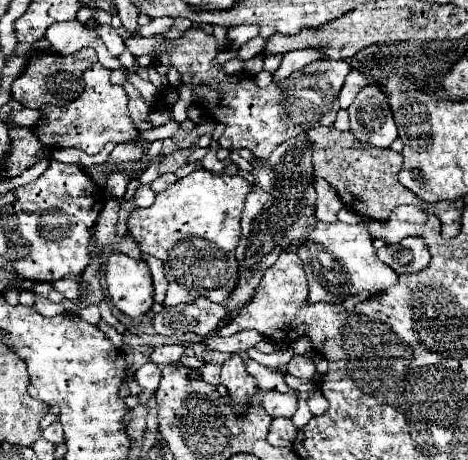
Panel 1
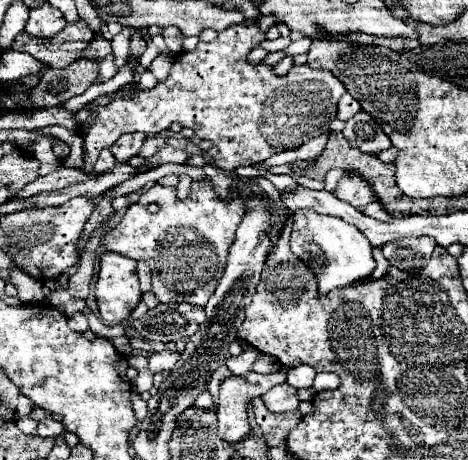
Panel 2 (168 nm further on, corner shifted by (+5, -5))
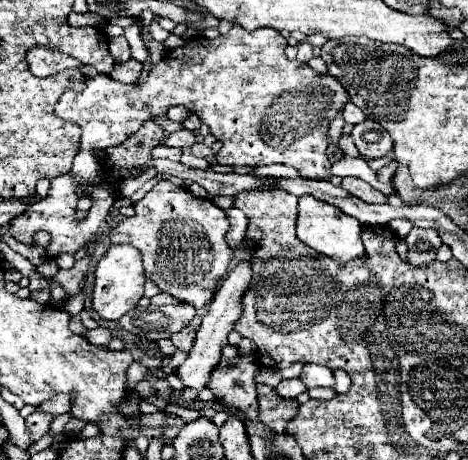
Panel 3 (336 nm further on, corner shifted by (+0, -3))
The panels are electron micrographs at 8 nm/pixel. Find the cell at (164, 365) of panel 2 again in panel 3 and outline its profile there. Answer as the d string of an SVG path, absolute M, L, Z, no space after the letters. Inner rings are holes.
M191 324L185 326L185 330L179 330L177 334L171 334L171 340L173 340L175 348L179 348L183 352L189 352L191 350L193 338L195 338L195 328Z

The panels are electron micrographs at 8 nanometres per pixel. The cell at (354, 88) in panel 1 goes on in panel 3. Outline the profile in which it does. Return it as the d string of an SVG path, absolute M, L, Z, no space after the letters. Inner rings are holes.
M349 102L349 104L345 106L345 110L343 110L343 118L345 118L345 122L357 124L357 122L363 122L363 120L365 120L365 114Z

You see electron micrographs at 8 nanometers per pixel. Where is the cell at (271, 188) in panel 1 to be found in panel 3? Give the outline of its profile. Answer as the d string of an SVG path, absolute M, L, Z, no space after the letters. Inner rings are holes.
M241 262L239 266L235 266L227 280L221 284L221 288L215 292L211 304L209 304L209 312L205 314L199 330L197 330L197 338L193 342L193 348L189 350L187 360L177 368L177 376L183 380L185 390L181 390L179 396L179 404L187 406L189 402L193 402L197 398L197 392L205 388L205 382L209 380L213 368L217 366L219 358L221 358L221 344L227 344L227 334L233 330L233 324L241 318L241 298L245 294L245 290L249 288L251 282L251 264L249 262Z

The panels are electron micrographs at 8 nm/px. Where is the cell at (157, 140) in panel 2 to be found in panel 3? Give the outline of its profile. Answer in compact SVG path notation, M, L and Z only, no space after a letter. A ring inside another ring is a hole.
M179 130L179 132L175 132L175 134L171 134L171 136L167 136L165 138L165 146L179 146L179 148L189 148L189 146L193 146L197 142L197 136L195 136L195 132L191 132L191 130Z

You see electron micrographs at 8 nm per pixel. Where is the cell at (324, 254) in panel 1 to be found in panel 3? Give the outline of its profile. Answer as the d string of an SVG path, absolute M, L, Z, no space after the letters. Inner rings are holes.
M301 196L299 198L299 218L297 218L297 236L303 244L311 246L313 250L333 258L335 262L349 262L355 258L365 256L363 240L361 240L361 228L363 224L357 222L357 218L347 216L345 212L337 210L331 204L325 204L313 196Z

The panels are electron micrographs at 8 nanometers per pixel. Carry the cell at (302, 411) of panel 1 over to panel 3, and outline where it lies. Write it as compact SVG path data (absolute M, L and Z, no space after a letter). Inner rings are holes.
M335 370L335 392L341 394L341 392L347 392L351 382L349 382L349 376L343 372L343 370Z

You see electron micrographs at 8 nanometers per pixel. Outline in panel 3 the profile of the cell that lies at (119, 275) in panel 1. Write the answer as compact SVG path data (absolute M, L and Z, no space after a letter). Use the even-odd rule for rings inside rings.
M113 244L103 258L99 260L95 268L95 284L93 284L93 294L91 294L91 304L93 310L103 318L103 320L119 320L123 314L133 310L143 296L143 284L145 284L145 274L143 274L143 264L141 264L141 252L135 246L129 244Z

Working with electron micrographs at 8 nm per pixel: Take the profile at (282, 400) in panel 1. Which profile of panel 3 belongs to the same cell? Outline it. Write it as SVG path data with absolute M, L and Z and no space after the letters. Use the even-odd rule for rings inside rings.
M289 378L289 380L283 380L279 386L277 386L277 392L283 396L283 398L297 398L299 394L307 392L305 384L299 380L299 378Z

